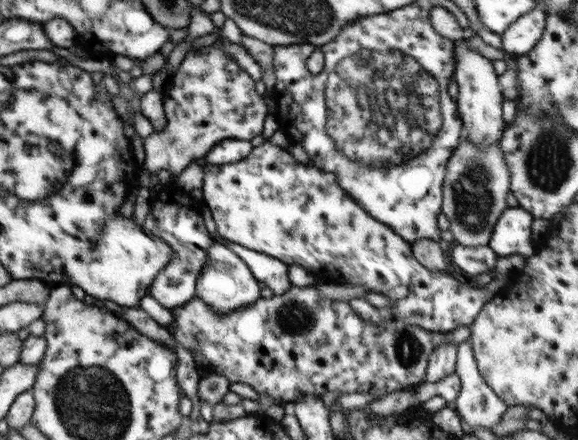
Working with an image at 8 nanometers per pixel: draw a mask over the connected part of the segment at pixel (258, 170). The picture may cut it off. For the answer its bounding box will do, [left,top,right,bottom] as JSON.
[202,141,526,333]

